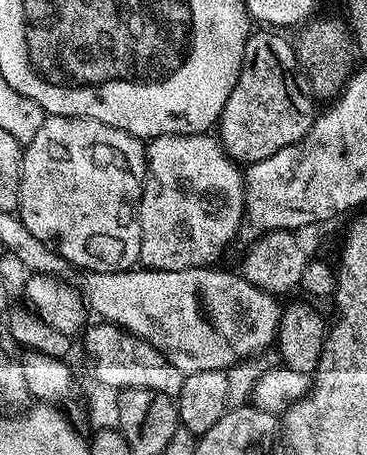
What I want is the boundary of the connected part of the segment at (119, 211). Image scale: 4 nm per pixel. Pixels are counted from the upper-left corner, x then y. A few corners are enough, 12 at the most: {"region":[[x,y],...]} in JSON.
{"region":[[47,116],[16,211],[84,272],[139,265],[146,147]]}

